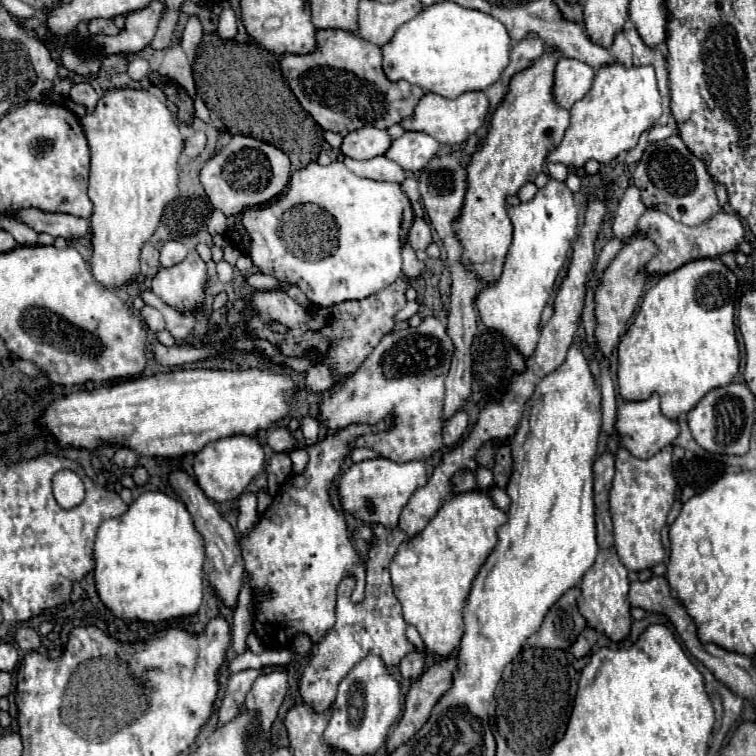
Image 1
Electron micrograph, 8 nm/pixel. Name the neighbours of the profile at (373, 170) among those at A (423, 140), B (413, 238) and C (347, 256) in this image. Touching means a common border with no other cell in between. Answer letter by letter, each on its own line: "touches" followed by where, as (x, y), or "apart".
A: touches (396, 163)
B: apart
C: touches (368, 177)

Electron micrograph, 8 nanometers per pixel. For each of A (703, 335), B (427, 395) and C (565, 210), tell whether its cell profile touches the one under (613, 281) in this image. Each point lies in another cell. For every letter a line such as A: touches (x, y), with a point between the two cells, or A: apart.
A: touches (633, 315)
B: apart
C: apart

